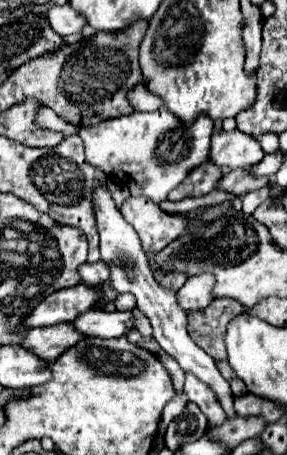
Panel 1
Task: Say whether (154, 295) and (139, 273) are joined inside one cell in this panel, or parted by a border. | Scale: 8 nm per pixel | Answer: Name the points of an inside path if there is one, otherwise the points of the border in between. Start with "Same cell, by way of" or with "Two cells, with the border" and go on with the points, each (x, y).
Same cell, by way of (147, 289)

